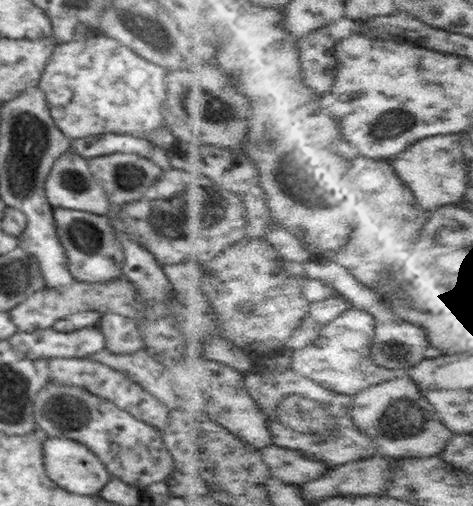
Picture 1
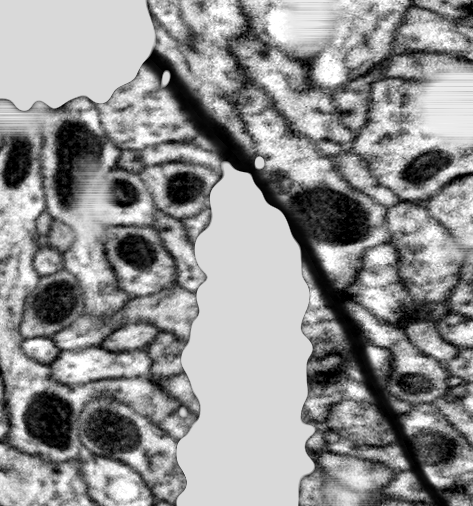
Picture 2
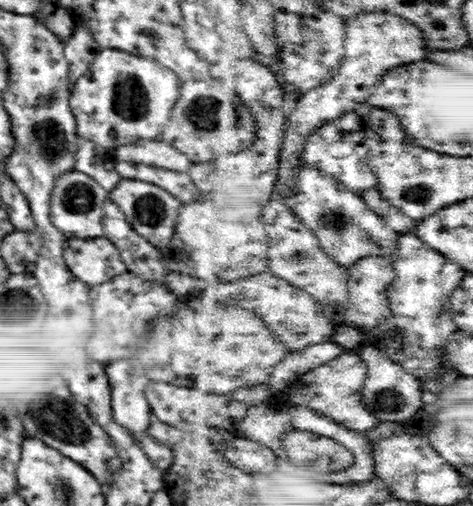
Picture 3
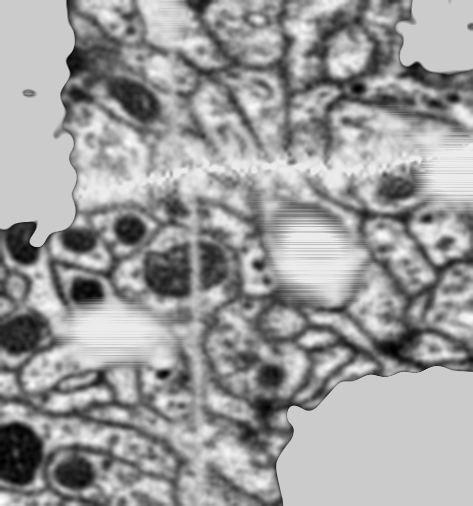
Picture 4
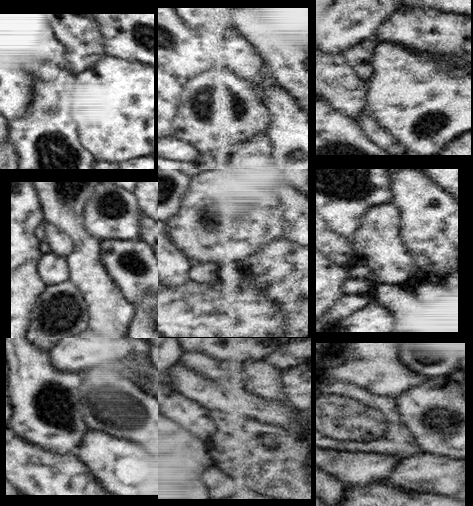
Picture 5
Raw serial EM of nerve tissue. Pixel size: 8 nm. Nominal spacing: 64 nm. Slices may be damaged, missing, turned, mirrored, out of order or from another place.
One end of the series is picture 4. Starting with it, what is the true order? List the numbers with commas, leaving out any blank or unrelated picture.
4, 1, 2, 5, 3

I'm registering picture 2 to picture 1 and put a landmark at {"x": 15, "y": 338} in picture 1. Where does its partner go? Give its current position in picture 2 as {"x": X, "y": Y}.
{"x": 61, "y": 361}

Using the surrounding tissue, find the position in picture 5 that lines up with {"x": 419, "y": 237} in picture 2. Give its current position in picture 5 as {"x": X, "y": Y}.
{"x": 421, "y": 196}

